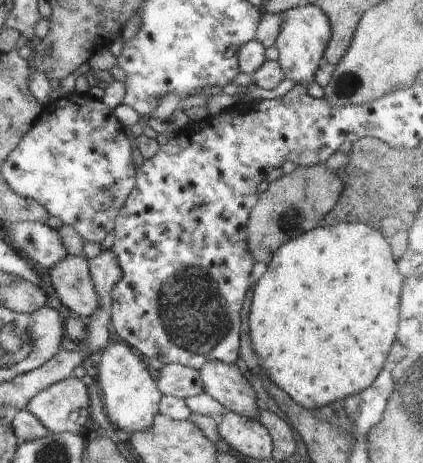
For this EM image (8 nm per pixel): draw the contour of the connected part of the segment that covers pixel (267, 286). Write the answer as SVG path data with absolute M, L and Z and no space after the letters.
M359 220L354 223L323 224L302 234L298 239L281 245L270 260L268 270L258 280L258 284L256 284L254 292L252 292L254 296L252 296L252 308L249 318L251 343L268 378L285 394L288 394L293 402L296 402L304 409L316 409L317 407L324 407L328 404L342 401L371 386L376 376L384 368L388 354L396 341L403 280L397 268L397 262L393 256L390 244L376 228L359 222Z

